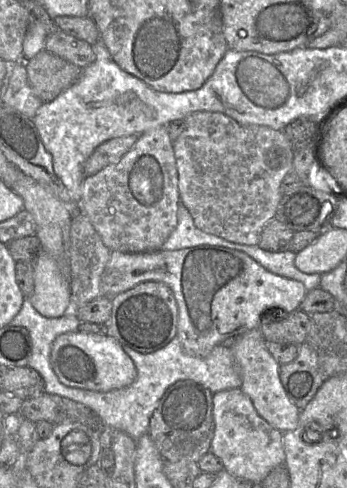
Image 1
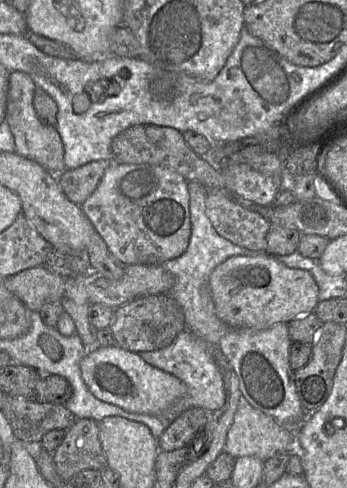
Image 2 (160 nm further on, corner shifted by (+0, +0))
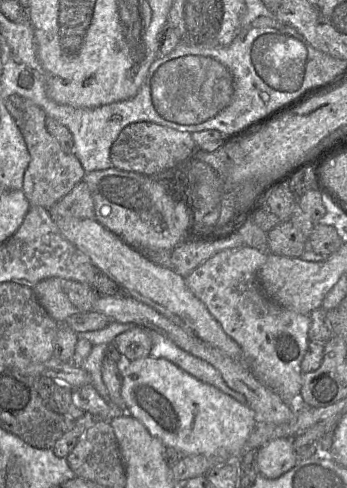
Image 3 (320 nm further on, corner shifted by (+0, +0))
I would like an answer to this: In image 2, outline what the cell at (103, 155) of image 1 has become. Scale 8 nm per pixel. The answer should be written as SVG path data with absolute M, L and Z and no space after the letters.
M113 159L97 160L57 175L58 184L68 200L81 205L97 188Z

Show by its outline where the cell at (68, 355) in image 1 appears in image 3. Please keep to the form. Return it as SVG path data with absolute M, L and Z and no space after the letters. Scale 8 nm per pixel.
M145 357L121 364L121 396L127 413L138 419L166 447L173 447L184 455L205 455L220 459L241 457L251 430L257 423L253 410L218 388L204 383L164 358Z

